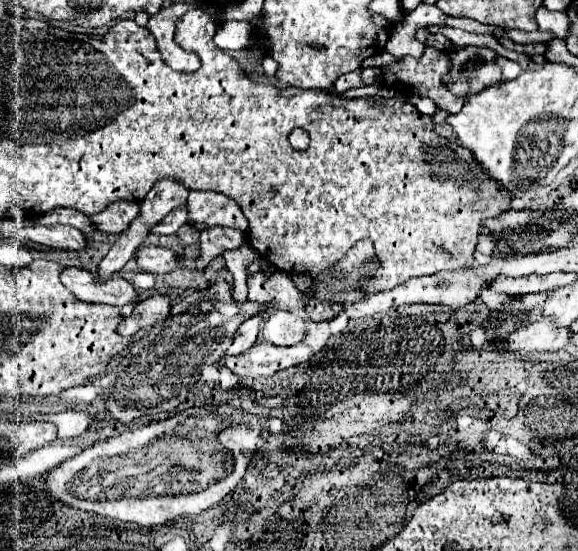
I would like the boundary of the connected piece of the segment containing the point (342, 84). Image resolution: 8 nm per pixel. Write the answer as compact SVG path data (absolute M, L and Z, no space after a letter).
M360 70L350 72L350 74L342 74L342 78L336 80L336 88L340 94L344 94L346 90L352 90L352 88L362 88L362 86L364 86L364 80L360 76Z

